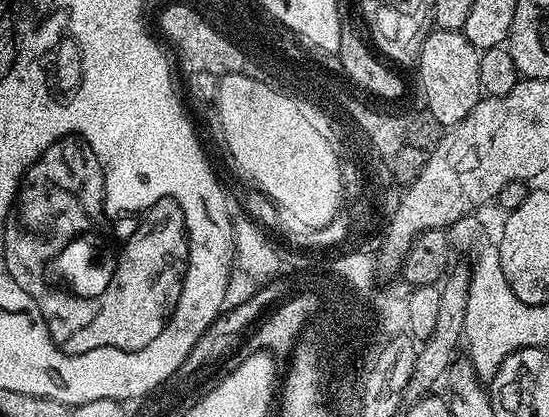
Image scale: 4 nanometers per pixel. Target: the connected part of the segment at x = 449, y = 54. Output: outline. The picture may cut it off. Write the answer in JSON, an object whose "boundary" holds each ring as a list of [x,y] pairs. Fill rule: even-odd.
{"boundary":[[[433,30],[421,42],[421,53],[415,61],[417,76],[421,79],[421,92],[425,95],[424,107],[442,126],[463,122],[467,114],[483,98],[479,82],[479,58],[481,53],[467,42],[464,31],[442,32]]]}

